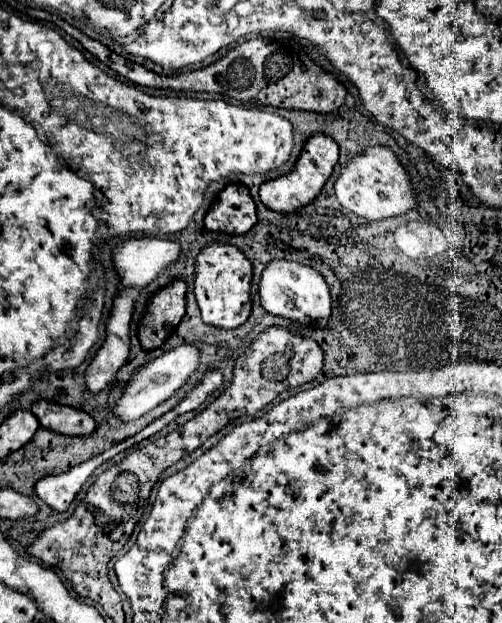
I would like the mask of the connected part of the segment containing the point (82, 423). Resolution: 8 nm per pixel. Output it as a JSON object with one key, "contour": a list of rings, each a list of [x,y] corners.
{"contour":[[[37,400],[31,406],[31,412],[37,416],[43,428],[49,428],[67,436],[83,436],[95,430],[95,420],[81,408],[63,406],[51,400]]]}

